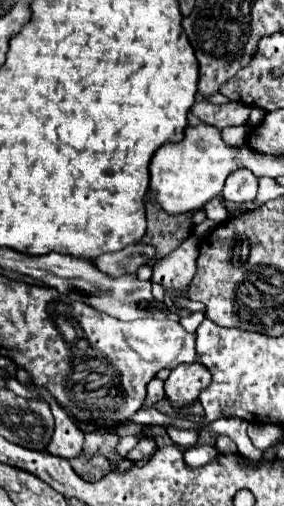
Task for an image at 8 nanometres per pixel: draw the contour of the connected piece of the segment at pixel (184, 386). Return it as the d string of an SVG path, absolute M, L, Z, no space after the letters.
M180 364L164 382L164 392L170 406L182 410L186 406L192 406L198 400L200 392L210 386L210 382L210 372L202 364Z

